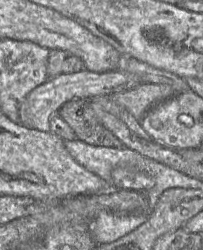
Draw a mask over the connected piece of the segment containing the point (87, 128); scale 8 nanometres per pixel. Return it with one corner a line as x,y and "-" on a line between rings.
88,99
70,100
57,114
72,128
76,139
94,146
122,147
121,141
98,120

